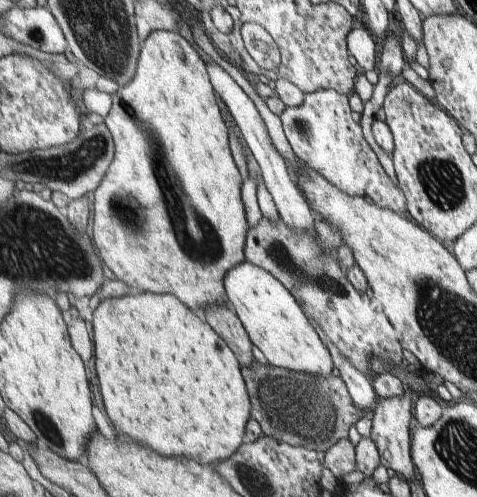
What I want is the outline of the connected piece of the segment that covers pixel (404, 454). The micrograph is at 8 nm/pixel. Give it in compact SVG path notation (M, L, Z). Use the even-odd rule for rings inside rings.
M405 390L402 396L394 398L379 397L377 405L372 408L374 417L371 420L371 441L379 452L380 465L392 468L394 472L403 474L406 480L416 475L415 464L411 457L411 424L414 419L413 404L415 394Z

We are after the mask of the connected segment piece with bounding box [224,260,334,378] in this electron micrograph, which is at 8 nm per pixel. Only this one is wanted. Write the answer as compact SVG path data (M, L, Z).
M244 260L228 270L224 278L226 300L238 315L249 339L266 357L268 364L283 369L330 377L334 363L322 336L304 314L296 296L270 271Z

